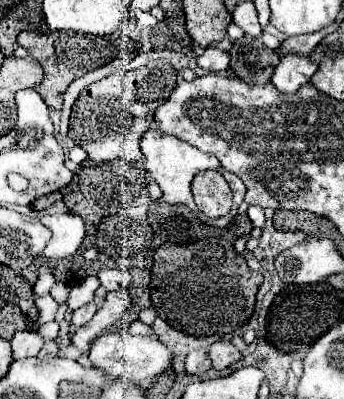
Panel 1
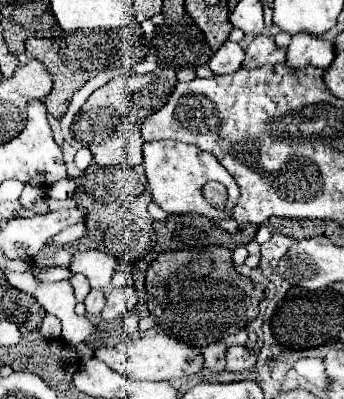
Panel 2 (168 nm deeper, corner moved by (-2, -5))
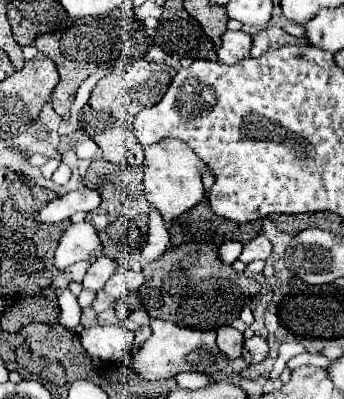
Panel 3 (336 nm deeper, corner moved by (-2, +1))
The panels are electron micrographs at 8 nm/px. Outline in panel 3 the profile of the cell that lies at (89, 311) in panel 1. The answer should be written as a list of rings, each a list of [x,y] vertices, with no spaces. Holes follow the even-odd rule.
[[[99,256],[99,258],[91,264],[91,268],[87,270],[87,276],[83,278],[83,288],[85,288],[85,290],[93,290],[93,292],[101,292],[103,286],[105,286],[105,282],[113,276],[115,266],[117,266],[117,264],[115,264],[111,258]]]

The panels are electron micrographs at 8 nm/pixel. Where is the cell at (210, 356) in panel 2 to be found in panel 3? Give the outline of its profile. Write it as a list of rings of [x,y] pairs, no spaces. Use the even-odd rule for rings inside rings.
[[[221,326],[217,330],[217,346],[229,360],[239,358],[243,346],[243,334],[239,334],[239,330],[235,330],[233,326]]]

